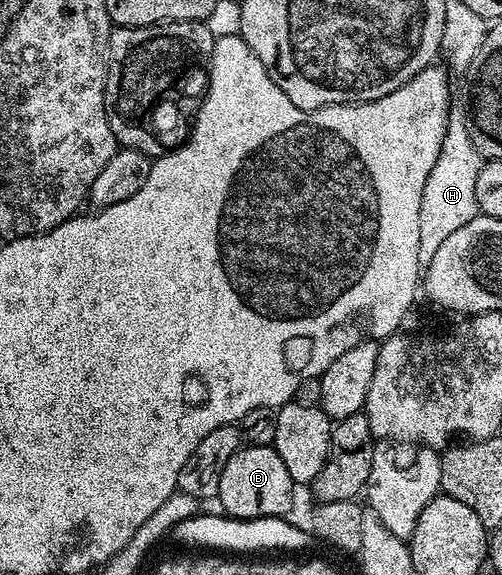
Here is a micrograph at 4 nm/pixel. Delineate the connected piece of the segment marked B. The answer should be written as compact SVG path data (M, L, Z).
M246 445L224 465L217 502L222 503L221 510L234 519L286 517L294 503L294 491L296 485L273 446Z

